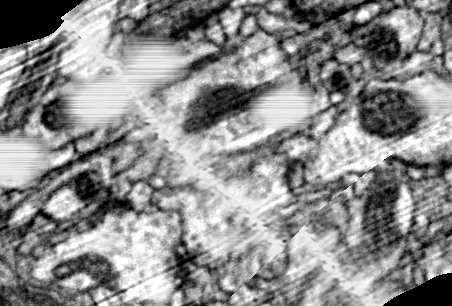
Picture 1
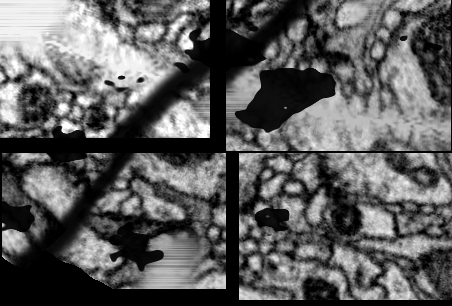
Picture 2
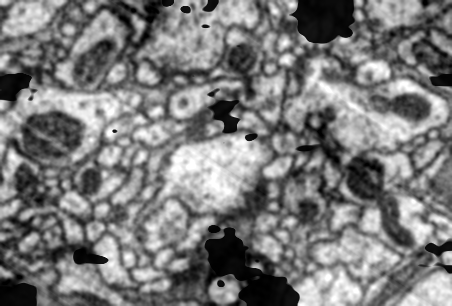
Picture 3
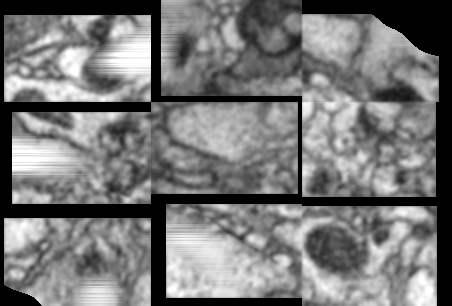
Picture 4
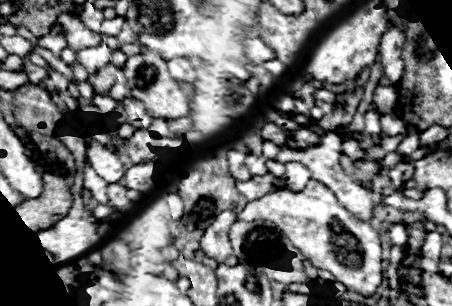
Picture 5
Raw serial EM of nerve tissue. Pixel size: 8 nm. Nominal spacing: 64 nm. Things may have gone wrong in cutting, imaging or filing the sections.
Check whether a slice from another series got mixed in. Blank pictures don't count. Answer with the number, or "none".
none

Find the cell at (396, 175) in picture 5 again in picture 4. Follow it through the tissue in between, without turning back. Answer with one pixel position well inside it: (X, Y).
(61, 224)

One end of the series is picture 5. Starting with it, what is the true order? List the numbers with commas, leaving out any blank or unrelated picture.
5, 4, 3, 2, 1

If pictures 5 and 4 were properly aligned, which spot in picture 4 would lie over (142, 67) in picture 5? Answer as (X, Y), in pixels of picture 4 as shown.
(321, 184)

